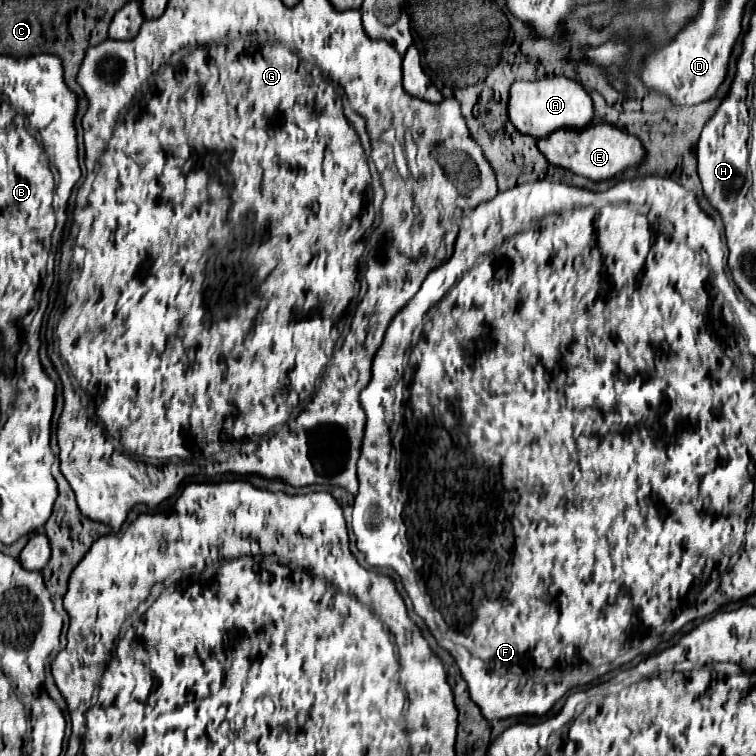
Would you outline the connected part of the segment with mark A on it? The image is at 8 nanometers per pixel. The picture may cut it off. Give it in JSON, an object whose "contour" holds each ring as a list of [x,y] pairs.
{"contour":[[[544,78],[534,82],[514,82],[508,96],[508,118],[520,134],[534,138],[550,136],[560,126],[582,128],[594,118],[594,108],[588,92],[574,80],[568,78]]]}

